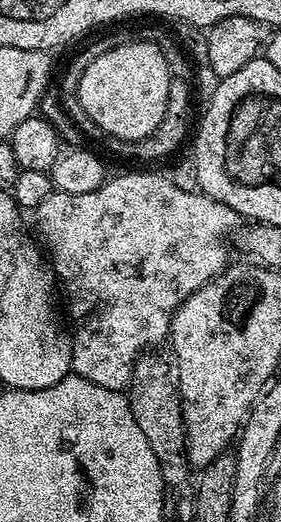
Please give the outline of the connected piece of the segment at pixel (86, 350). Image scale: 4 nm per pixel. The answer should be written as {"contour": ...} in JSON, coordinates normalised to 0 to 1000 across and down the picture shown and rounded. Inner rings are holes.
{"contour":[[[448,330],[438,337],[395,335],[377,351],[359,352],[342,364],[299,372],[242,372],[203,364],[181,366],[128,400],[135,412],[135,437],[164,458],[160,481],[171,485],[185,519],[235,550],[235,567],[249,573],[249,605],[263,611],[263,636],[249,644],[249,669],[256,670],[256,693],[249,703],[260,718],[299,724],[313,732],[342,732],[342,739],[370,739],[384,747],[434,747],[463,734],[463,707],[477,703],[477,692],[509,680],[544,659],[562,659],[605,642],[605,611],[619,607],[619,596],[641,588],[651,575],[683,565],[712,548],[726,548],[744,536],[779,529],[794,513],[808,511],[804,498],[804,450],[843,439],[854,416],[811,395],[776,389],[751,375],[641,364],[641,356],[616,352],[587,335],[559,337],[548,330]]]}

